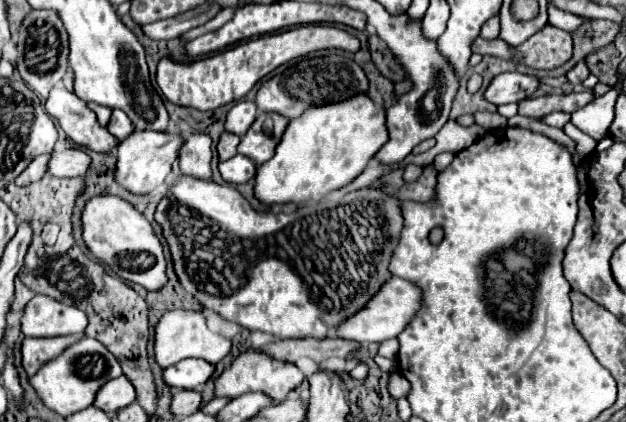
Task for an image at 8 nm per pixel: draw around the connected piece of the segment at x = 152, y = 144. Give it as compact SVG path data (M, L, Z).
M132 132L126 140L118 144L118 162L116 162L116 172L114 178L116 182L126 188L132 194L150 194L156 188L164 186L168 174L172 172L172 164L178 158L178 150L182 146L182 140L176 132Z

